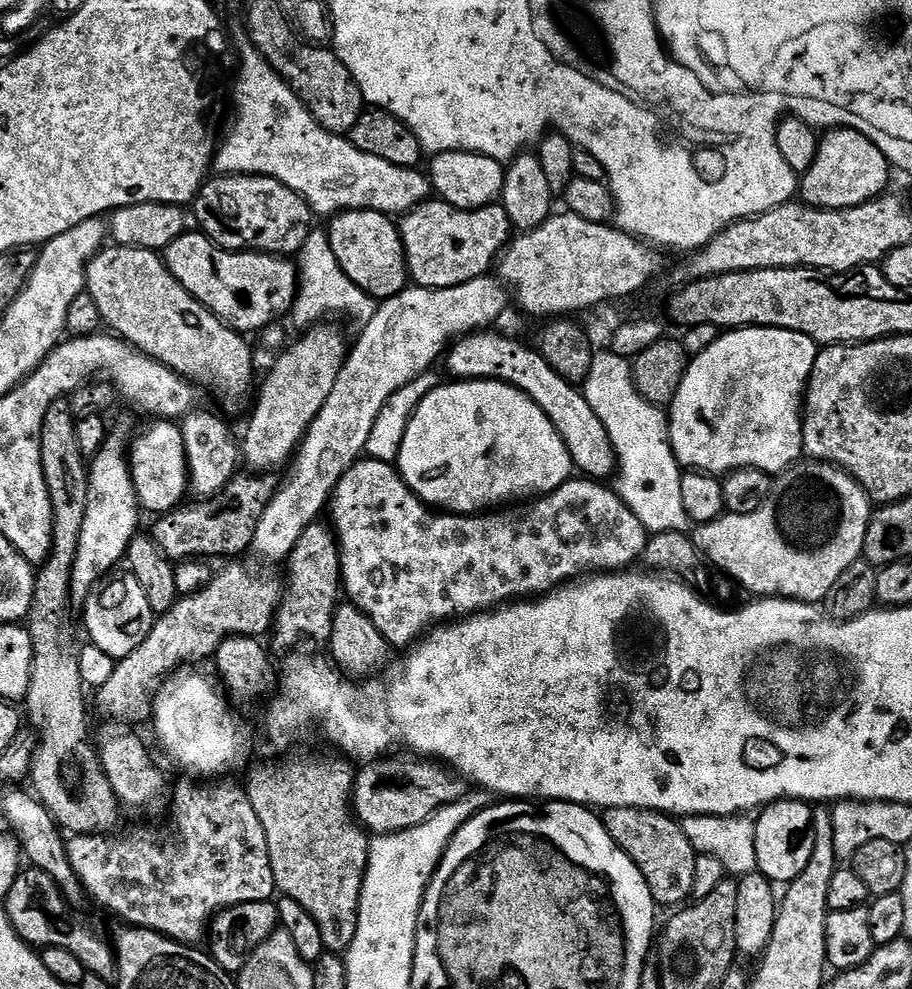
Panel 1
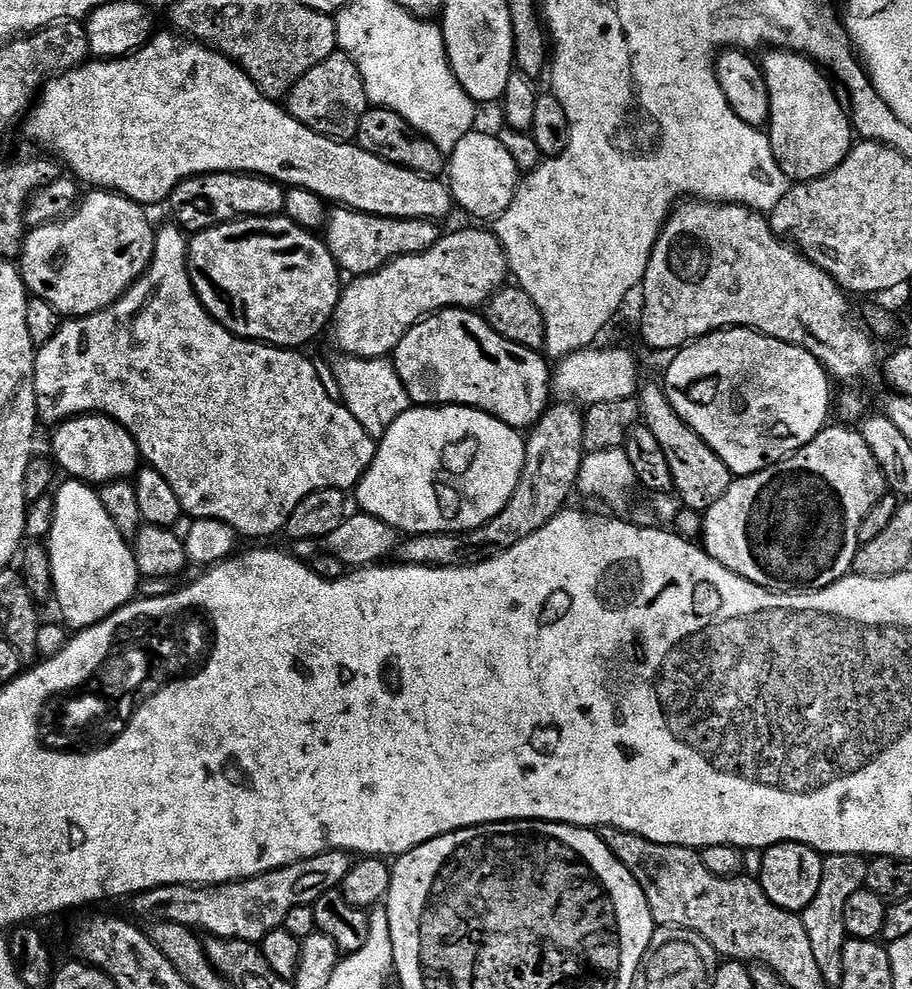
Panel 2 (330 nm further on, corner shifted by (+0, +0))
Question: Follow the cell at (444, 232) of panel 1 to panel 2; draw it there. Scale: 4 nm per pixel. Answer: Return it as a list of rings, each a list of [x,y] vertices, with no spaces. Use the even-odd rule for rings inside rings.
[[[336,206],[327,213],[326,243],[341,273],[355,278],[378,271],[397,256],[412,256],[433,248],[442,232],[430,220],[395,220],[389,216],[371,216],[352,208]]]

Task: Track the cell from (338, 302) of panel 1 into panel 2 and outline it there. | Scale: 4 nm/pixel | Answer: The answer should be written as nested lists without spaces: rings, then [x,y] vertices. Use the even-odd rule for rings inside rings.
[[[357,356],[339,357],[340,361],[332,368],[332,376],[340,387],[339,399],[344,407],[358,418],[362,430],[366,430],[369,436],[379,438],[394,426],[394,422],[403,412],[407,412],[410,401],[406,390],[402,386],[402,378],[398,378],[395,363],[391,359],[358,358]]]

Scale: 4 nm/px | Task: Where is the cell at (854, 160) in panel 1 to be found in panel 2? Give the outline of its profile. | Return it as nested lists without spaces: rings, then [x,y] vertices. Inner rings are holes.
[[[772,50],[768,53],[769,56],[762,60],[762,67],[766,90],[770,94],[770,118],[766,131],[768,141],[772,143],[774,158],[789,181],[817,180],[820,176],[830,174],[842,164],[854,147],[854,129],[849,113],[833,81],[827,75],[824,77],[816,69],[819,67],[809,57],[785,50]]]

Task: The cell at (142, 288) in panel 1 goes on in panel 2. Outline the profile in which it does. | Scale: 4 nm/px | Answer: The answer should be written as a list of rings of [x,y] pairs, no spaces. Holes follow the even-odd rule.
[[[92,190],[89,193],[63,220],[32,228],[24,237],[24,247],[18,257],[18,267],[29,293],[35,299],[54,306],[64,318],[92,316],[103,308],[109,308],[140,279],[152,261],[156,245],[156,232],[141,205],[111,190]]]

